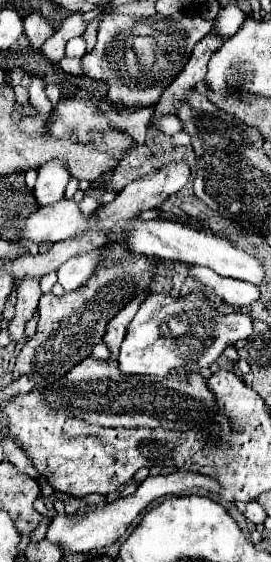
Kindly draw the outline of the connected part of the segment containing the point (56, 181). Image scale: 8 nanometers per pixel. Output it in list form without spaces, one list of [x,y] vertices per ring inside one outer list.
[[[52,159],[38,169],[38,179],[34,187],[34,197],[40,205],[52,205],[64,197],[70,171],[60,159]]]

